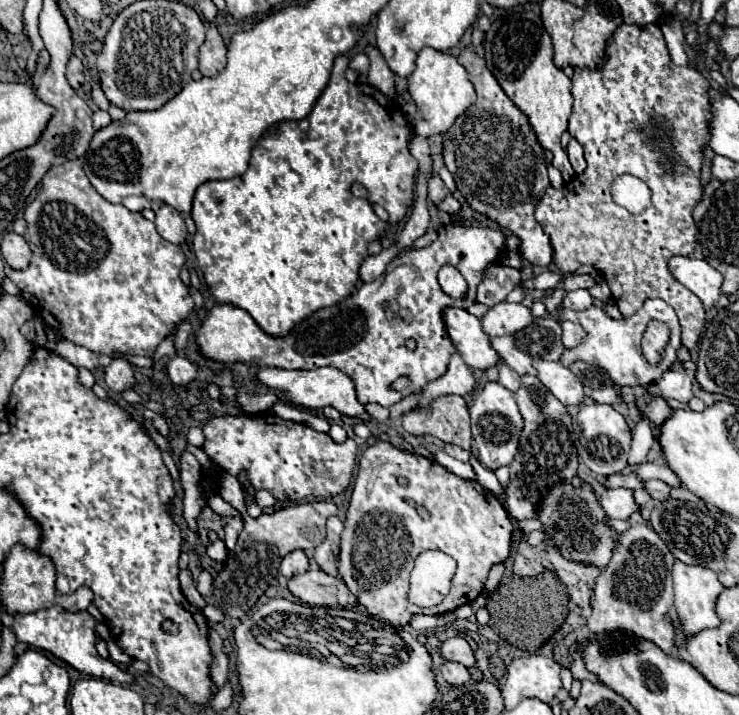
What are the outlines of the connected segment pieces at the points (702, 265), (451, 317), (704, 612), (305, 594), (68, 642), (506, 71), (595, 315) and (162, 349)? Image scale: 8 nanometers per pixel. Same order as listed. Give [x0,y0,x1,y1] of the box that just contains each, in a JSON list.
[[669,256,723,310],[445,308,501,370],[673,560,723,638],[287,570,349,608],[13,606,135,684],[483,2,575,182],[559,300,681,386],[152,334,176,362]]

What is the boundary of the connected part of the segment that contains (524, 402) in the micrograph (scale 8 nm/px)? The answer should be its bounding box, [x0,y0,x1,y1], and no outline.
[505,376,577,520]

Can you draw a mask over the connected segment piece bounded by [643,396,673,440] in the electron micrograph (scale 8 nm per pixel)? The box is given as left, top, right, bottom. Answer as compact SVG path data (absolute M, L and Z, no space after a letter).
M651 396L649 402L645 404L643 416L649 420L651 430L653 430L653 438L655 438L655 440L659 440L661 426L663 426L663 422L665 422L671 414L673 414L673 410L669 408L669 404L665 402L663 396Z

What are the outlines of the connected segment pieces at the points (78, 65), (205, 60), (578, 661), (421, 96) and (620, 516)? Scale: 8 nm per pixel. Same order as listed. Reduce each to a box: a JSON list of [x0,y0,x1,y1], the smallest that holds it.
[[67,56,85,88],[199,24,227,76],[571,656,597,682],[407,48,475,138],[599,488,637,520]]

